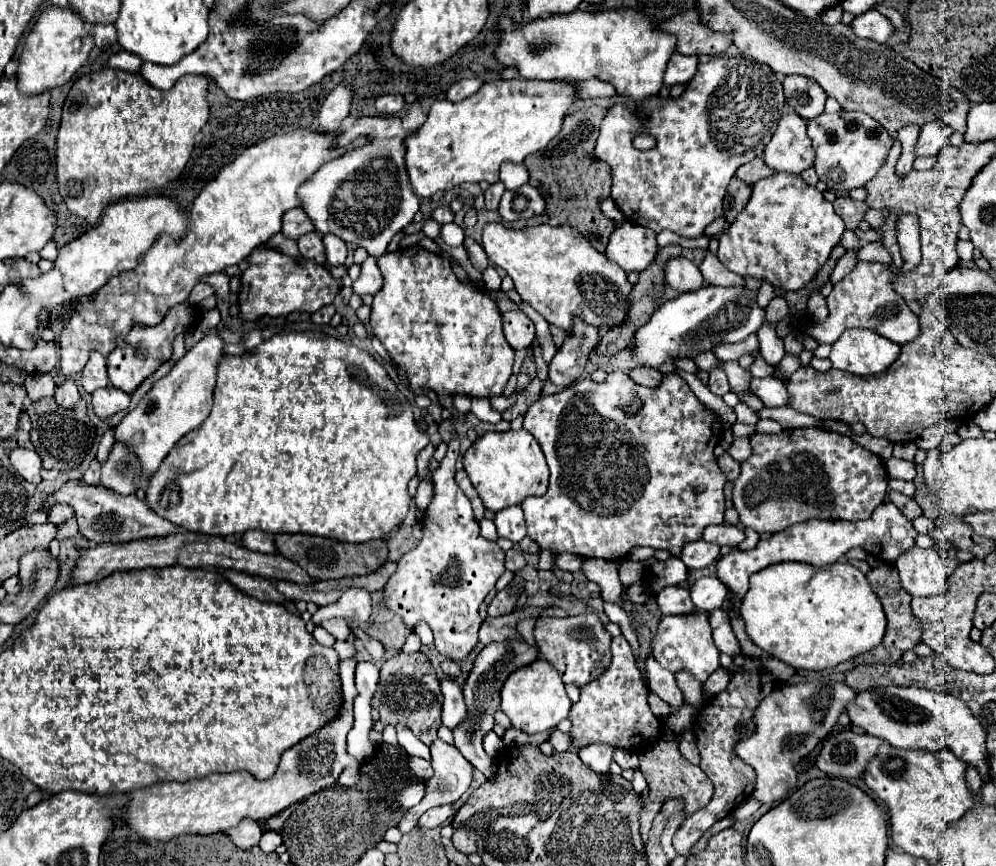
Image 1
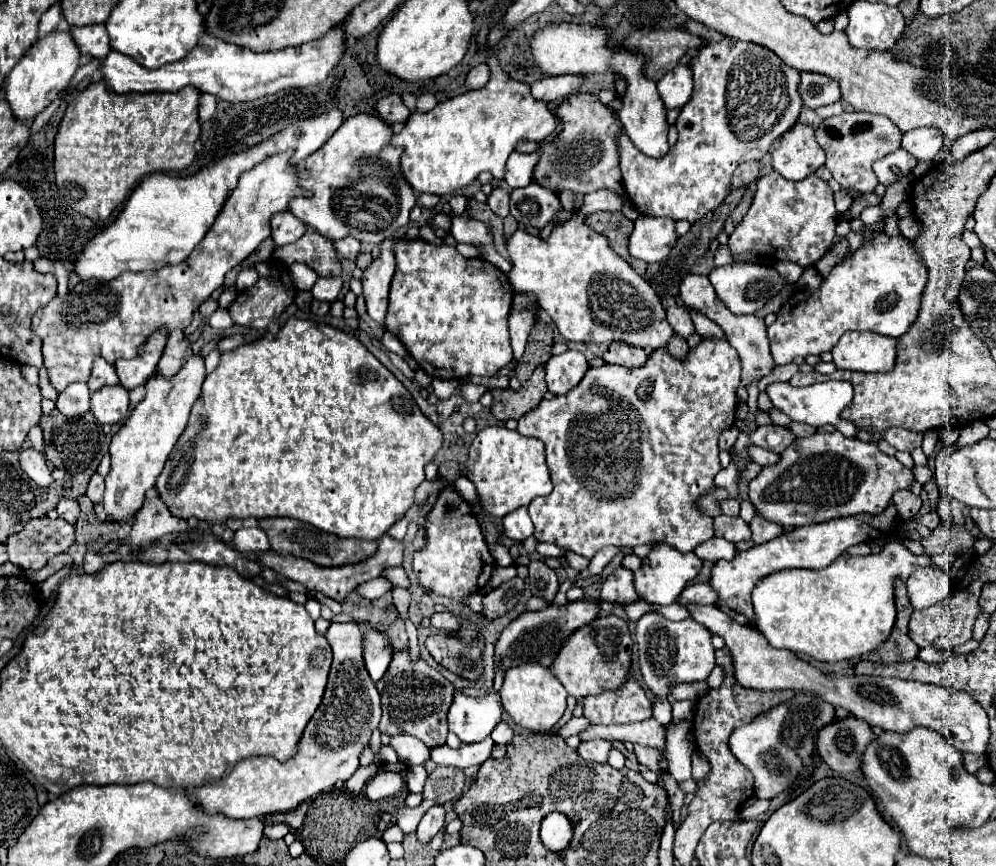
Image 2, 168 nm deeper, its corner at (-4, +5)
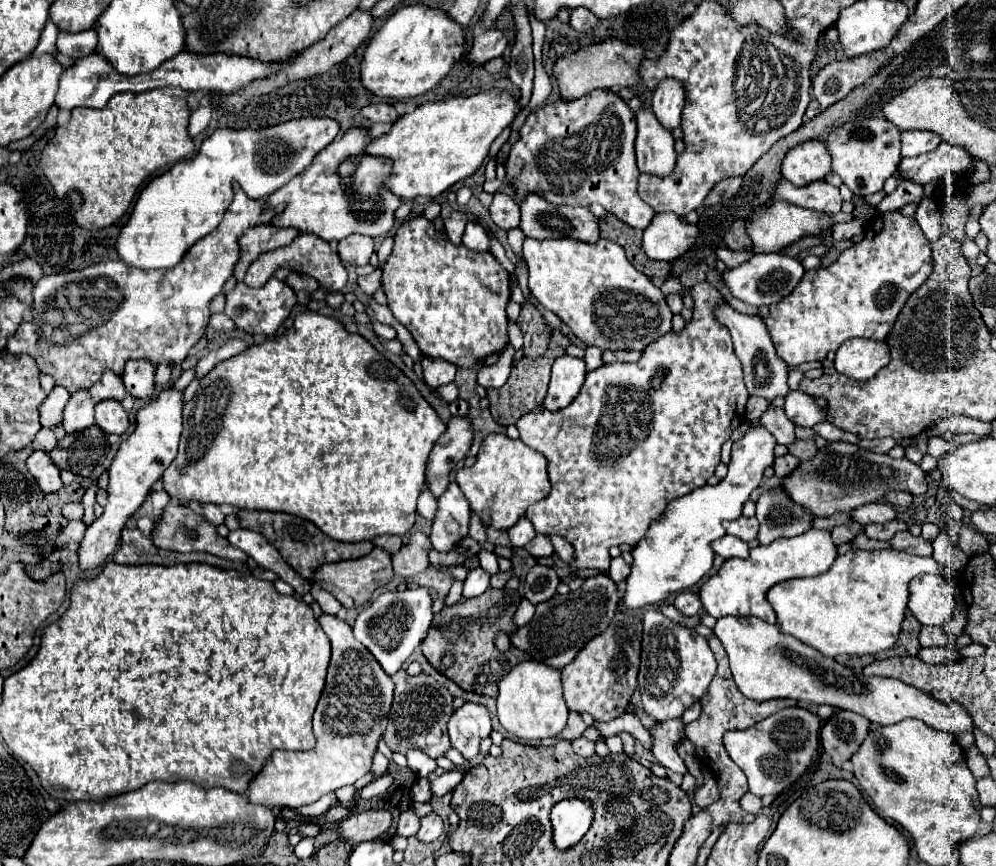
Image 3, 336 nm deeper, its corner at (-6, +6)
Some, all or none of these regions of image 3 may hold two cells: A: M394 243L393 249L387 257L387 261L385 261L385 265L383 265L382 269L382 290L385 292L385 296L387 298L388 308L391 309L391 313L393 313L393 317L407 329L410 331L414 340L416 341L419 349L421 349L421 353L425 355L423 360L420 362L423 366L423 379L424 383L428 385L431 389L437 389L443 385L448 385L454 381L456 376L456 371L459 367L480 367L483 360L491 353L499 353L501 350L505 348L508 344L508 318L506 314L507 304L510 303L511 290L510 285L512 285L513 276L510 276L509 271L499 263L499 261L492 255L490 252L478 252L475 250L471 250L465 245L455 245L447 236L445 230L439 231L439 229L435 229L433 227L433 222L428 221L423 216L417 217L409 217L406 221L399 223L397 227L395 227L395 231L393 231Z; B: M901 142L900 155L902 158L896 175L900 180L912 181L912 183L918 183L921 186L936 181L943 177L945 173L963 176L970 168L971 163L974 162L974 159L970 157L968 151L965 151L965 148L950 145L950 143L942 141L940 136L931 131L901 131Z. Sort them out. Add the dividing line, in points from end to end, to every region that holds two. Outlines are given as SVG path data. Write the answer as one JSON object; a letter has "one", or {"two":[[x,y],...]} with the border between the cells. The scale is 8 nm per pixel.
{"A":{"two":[[425,356],[440,357],[458,367]]},"B":{"two":[[941,140],[928,152],[902,158]]}}

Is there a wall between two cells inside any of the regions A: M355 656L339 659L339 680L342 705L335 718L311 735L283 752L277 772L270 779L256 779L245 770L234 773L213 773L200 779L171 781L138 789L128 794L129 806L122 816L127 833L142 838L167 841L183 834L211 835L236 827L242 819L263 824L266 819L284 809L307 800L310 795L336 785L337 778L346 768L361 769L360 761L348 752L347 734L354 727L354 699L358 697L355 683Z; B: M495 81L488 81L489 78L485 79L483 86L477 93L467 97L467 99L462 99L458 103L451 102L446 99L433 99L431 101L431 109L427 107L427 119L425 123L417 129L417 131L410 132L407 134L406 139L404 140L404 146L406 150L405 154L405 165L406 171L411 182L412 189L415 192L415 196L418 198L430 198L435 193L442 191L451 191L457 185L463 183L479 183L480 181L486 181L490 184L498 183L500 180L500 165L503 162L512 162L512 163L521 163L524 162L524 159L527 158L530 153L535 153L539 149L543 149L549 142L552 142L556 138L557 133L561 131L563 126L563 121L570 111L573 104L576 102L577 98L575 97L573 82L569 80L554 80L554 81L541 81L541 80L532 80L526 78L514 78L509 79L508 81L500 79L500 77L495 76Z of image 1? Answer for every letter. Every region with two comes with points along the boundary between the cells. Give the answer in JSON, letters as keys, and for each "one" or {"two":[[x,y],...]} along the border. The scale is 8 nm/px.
{"A":"one","B":"one"}

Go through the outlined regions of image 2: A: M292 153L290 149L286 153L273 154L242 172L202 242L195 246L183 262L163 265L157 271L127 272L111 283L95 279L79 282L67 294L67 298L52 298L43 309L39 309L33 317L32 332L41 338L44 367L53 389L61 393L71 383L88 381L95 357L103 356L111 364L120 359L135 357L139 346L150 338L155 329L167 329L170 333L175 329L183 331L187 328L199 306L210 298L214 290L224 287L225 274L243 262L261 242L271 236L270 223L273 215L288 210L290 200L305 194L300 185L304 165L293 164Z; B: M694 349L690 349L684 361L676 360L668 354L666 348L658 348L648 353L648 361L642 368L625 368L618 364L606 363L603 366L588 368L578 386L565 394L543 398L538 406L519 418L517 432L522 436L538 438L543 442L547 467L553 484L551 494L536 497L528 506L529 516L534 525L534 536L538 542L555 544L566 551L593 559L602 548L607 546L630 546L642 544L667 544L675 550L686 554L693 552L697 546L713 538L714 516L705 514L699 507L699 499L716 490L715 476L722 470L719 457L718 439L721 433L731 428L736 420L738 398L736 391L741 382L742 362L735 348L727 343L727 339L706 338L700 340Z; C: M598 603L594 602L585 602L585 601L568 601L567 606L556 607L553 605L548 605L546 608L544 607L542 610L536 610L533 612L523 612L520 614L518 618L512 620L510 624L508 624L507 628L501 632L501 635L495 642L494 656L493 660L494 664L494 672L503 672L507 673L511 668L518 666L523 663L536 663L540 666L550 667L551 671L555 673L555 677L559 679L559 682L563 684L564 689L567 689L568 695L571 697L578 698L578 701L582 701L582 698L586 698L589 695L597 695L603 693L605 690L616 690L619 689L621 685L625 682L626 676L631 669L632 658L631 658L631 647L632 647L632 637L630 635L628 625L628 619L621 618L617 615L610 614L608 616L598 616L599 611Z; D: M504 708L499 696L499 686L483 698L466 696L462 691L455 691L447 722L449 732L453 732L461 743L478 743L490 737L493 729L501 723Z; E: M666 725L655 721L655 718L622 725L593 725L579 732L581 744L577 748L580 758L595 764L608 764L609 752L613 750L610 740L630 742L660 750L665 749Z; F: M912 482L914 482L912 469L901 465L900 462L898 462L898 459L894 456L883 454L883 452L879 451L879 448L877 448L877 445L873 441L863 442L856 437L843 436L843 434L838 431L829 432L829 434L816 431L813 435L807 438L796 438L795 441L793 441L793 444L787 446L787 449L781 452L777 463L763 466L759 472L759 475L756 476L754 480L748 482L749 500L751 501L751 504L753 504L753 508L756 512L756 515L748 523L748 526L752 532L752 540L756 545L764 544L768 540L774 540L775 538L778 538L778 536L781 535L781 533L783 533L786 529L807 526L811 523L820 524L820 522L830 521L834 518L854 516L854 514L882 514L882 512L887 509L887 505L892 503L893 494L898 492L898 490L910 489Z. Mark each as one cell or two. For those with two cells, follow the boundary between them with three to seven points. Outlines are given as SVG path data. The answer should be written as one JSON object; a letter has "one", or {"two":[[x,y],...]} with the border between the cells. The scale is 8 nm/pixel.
{"A":"one","B":"one","C":{"two":[[598,617],[575,629],[562,642],[550,667]]},"D":"one","E":{"two":[[581,741],[598,738],[609,741]]},"F":{"two":[[756,515],[758,514],[770,521],[774,521],[785,529]]}}

